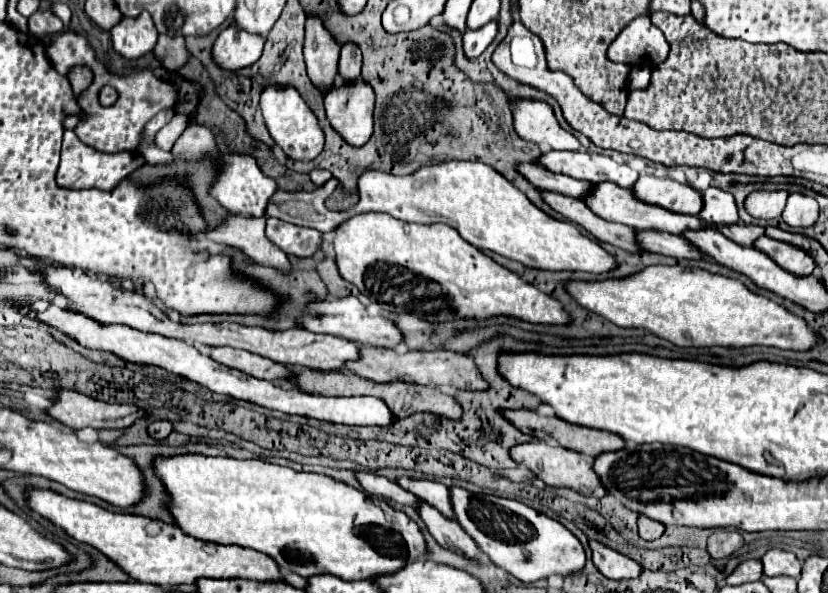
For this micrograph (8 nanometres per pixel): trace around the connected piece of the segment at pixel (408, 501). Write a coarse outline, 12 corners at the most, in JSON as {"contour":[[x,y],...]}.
{"contour":[[357,471],[361,487],[375,497],[419,509],[419,497],[395,481]]}

